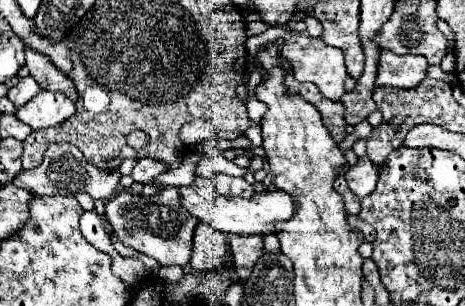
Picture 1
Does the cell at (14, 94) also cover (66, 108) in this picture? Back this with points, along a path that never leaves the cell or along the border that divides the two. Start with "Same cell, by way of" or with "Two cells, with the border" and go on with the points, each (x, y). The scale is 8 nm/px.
Two cells, with the border (17, 109), (23, 107), (25, 104), (28, 104), (29, 100), (32, 100), (35, 97), (35, 94), (38, 94), (42, 89)

